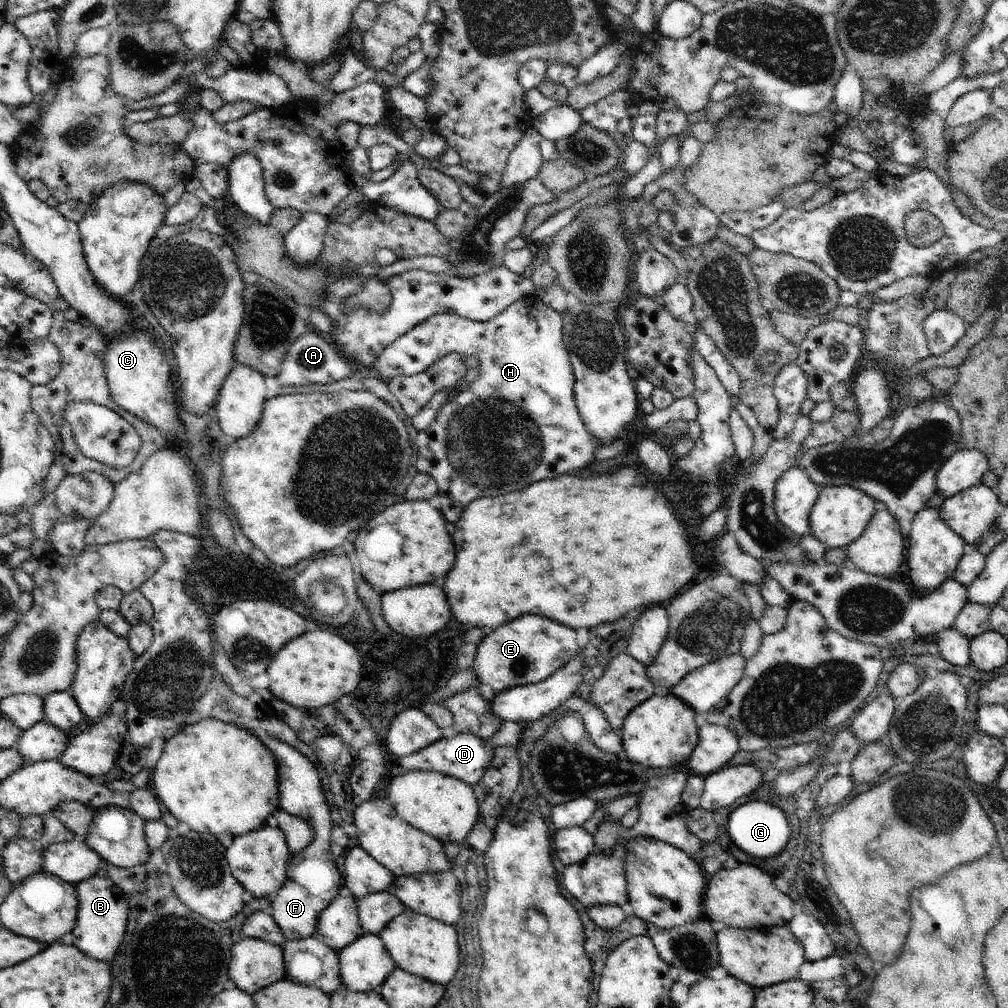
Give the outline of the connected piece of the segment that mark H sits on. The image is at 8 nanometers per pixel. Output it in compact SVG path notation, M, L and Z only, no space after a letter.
M536 295L526 296L522 300L516 300L514 304L510 304L504 312L500 312L499 316L496 316L492 321L488 322L478 322L472 321L468 318L462 318L456 316L456 314L436 314L427 320L424 320L421 324L418 324L415 328L412 328L410 332L406 332L404 336L400 336L398 340L394 340L384 352L380 352L380 356L376 356L373 360L374 369L380 372L380 375L384 379L392 380L396 376L411 376L418 373L424 372L432 364L435 364L444 356L448 354L462 354L462 356L474 356L479 360L480 366L480 377L470 384L466 391L460 391L450 402L443 405L443 408L438 412L434 422L430 424L430 427L426 430L419 432L416 436L416 446L418 447L418 458L416 458L416 468L419 472L424 474L429 474L432 476L436 483L438 484L438 494L435 498L432 498L429 502L436 508L440 510L446 521L449 523L456 524L462 516L462 512L468 506L478 498L481 497L498 497L506 496L510 492L516 492L516 490L522 490L538 480L546 480L546 478L556 478L556 476L562 476L562 474L568 474L572 470L580 470L580 468L586 468L594 462L594 450L598 448L599 441L592 436L590 432L584 426L582 418L578 408L576 407L576 402L574 401L574 370L572 369L572 364L570 362L570 356L564 342L562 340L562 324L563 318L550 306L543 304L542 300Z

